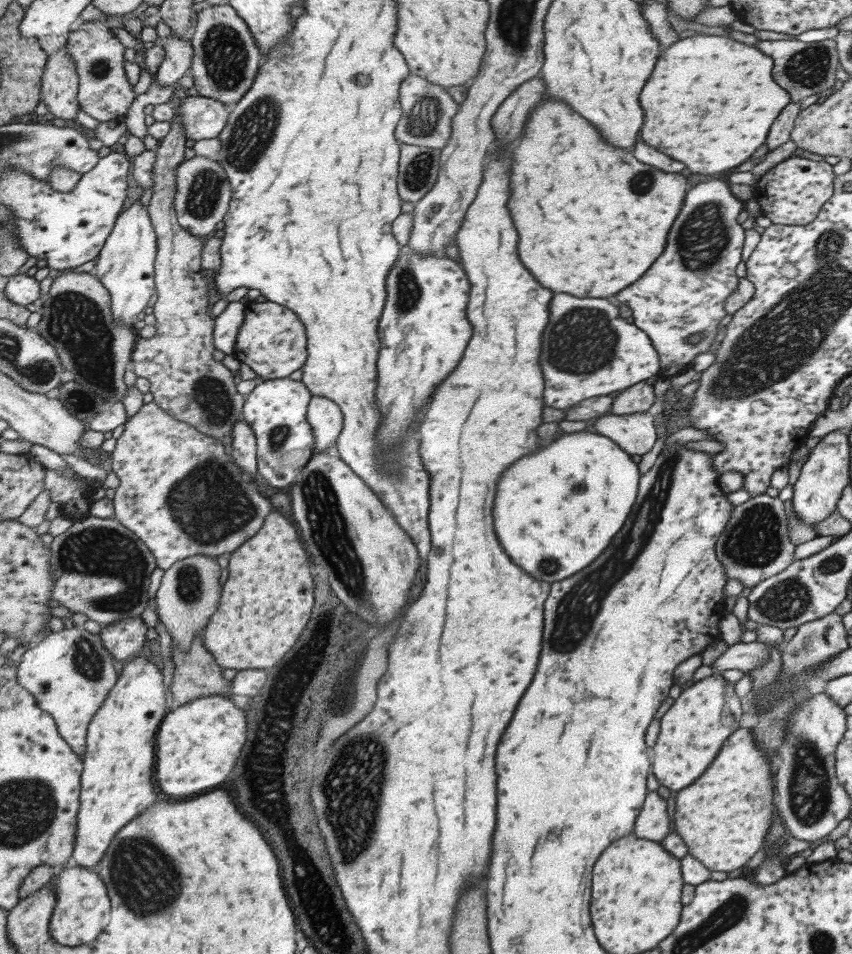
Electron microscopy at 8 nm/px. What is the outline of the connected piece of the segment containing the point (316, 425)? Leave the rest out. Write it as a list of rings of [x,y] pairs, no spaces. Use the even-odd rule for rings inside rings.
[[[311,396],[306,408],[306,421],[312,430],[316,450],[327,450],[336,443],[342,427],[342,412],[334,402],[322,396]]]

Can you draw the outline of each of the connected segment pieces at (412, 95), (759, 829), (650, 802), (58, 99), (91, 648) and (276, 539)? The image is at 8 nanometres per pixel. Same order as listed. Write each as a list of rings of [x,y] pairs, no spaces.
[[[408,73],[398,88],[400,119],[394,136],[400,144],[411,144],[425,148],[442,149],[450,137],[451,119],[458,104],[444,88],[427,82],[416,74]]]
[[[738,728],[723,742],[709,768],[675,796],[673,828],[687,852],[707,870],[729,872],[743,867],[763,846],[775,800],[771,761],[752,737],[752,728]]]
[[[647,791],[642,807],[634,820],[633,836],[659,843],[671,832],[666,810],[665,800],[659,797],[657,791]]]
[[[65,46],[56,52],[51,51],[40,79],[40,100],[49,113],[64,121],[75,118],[79,107],[76,99],[77,74],[67,52]]]
[[[74,626],[34,642],[18,662],[17,682],[53,718],[57,734],[80,756],[85,752],[86,728],[118,677],[111,659],[98,634]]]
[[[270,513],[265,516],[259,532],[231,554],[227,570],[229,576],[223,584],[223,596],[219,598],[217,612],[209,616],[208,623],[201,630],[202,644],[222,669],[231,668],[238,671],[271,668],[295,644],[303,630],[303,624],[307,624],[309,620],[309,612],[313,606],[309,558],[299,544],[295,528],[279,514]]]

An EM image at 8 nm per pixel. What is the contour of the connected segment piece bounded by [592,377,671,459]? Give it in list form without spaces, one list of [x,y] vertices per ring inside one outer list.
[[[658,377],[653,404],[642,413],[617,416],[604,414],[594,420],[593,428],[610,438],[623,452],[636,459],[651,450],[657,440],[655,422],[666,426],[665,392],[670,389],[669,377]]]

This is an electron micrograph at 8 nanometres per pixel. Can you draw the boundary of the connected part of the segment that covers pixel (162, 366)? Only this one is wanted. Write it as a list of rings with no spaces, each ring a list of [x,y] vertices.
[[[175,83],[171,86],[173,96],[169,104],[173,106],[173,117],[169,126],[167,135],[158,143],[155,151],[155,160],[152,168],[152,197],[146,206],[150,221],[153,225],[153,232],[156,236],[156,255],[154,256],[153,280],[155,294],[157,299],[152,306],[152,313],[155,316],[156,333],[149,339],[136,337],[134,347],[131,351],[129,366],[137,377],[146,378],[149,381],[149,392],[153,398],[152,401],[161,410],[169,413],[175,420],[180,420],[196,428],[200,434],[210,436],[211,438],[220,439],[226,434],[231,434],[233,425],[242,418],[242,404],[244,395],[235,391],[236,378],[219,361],[211,357],[214,346],[212,343],[212,328],[214,319],[212,315],[207,314],[209,300],[207,294],[209,290],[209,280],[205,280],[203,268],[200,265],[200,250],[202,247],[201,240],[198,236],[192,235],[183,230],[176,221],[172,197],[176,191],[176,182],[174,181],[174,172],[183,159],[183,150],[185,150],[185,135],[181,129],[180,114],[178,106],[186,97],[184,89]]]

